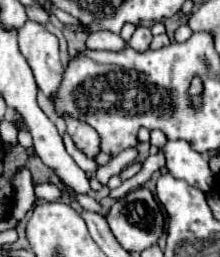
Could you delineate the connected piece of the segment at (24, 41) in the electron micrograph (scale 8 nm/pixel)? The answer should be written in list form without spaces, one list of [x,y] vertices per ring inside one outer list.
[[[27,20],[27,24],[19,30],[19,48],[33,70],[39,90],[51,98],[57,98],[65,72],[57,38],[39,22]]]

